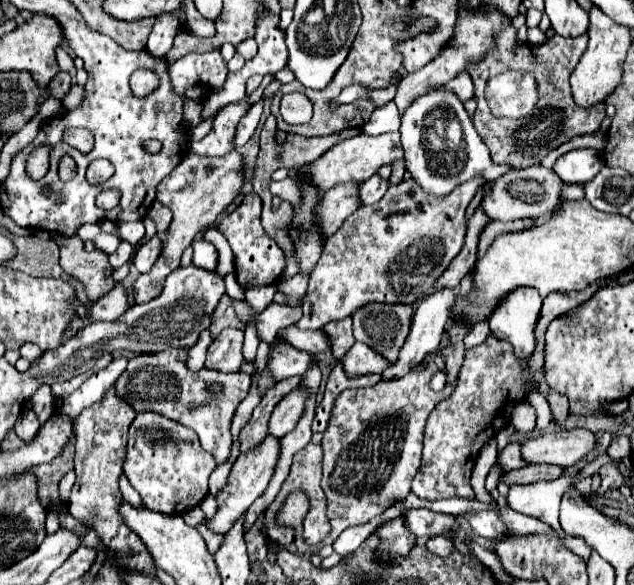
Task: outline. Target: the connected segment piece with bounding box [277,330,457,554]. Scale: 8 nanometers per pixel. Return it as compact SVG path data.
M445 330L439 348L431 352L429 360L425 360L423 372L409 372L405 378L393 382L381 380L373 388L345 390L337 398L333 416L321 440L321 488L327 498L327 518L331 524L331 532L325 536L323 542L315 546L305 544L302 537L303 518L309 510L309 500L303 492L291 494L277 518L283 524L295 526L294 542L300 553L319 552L325 544L333 544L333 540L345 530L345 524L365 524L385 510L385 500L405 498L411 492L411 480L417 472L417 466L421 464L425 420L441 400L452 395L457 385L457 382L447 384L443 392L433 392L429 388L429 380L433 378L433 374L439 368L445 368L441 350L449 346L449 342L451 338Z

